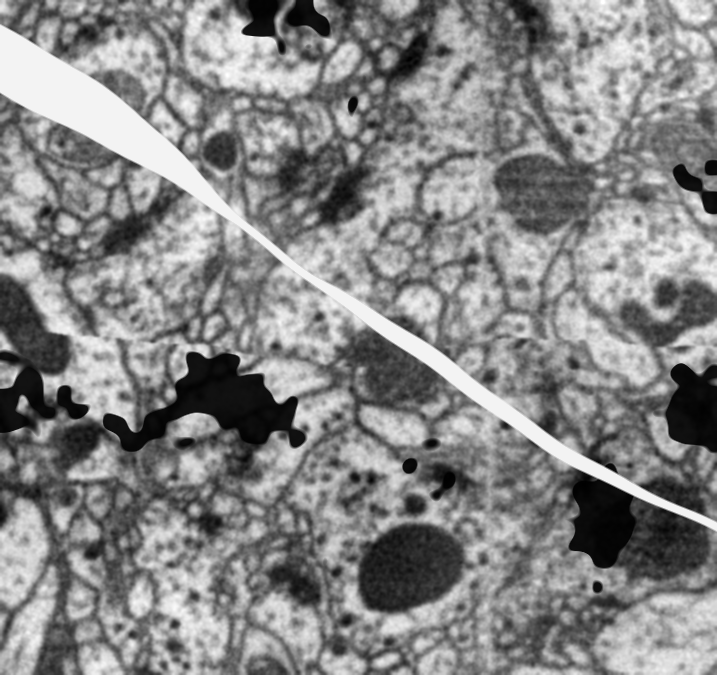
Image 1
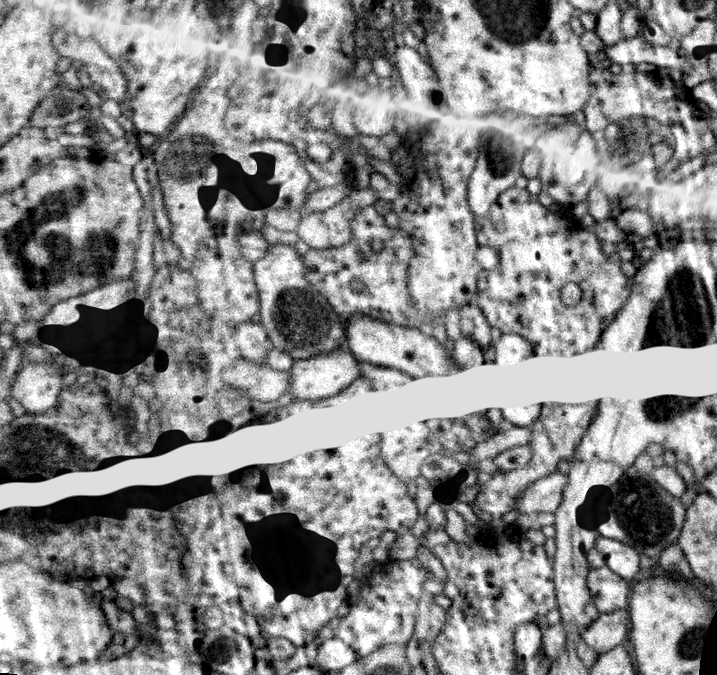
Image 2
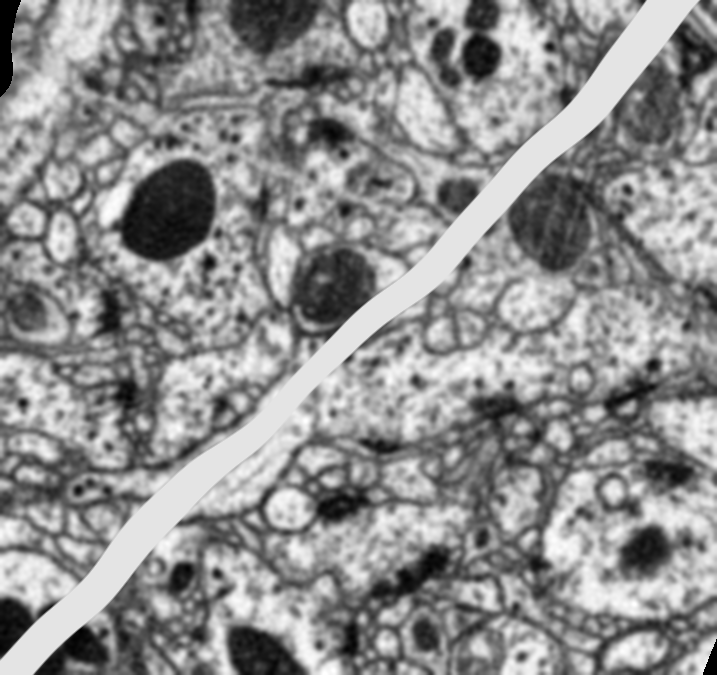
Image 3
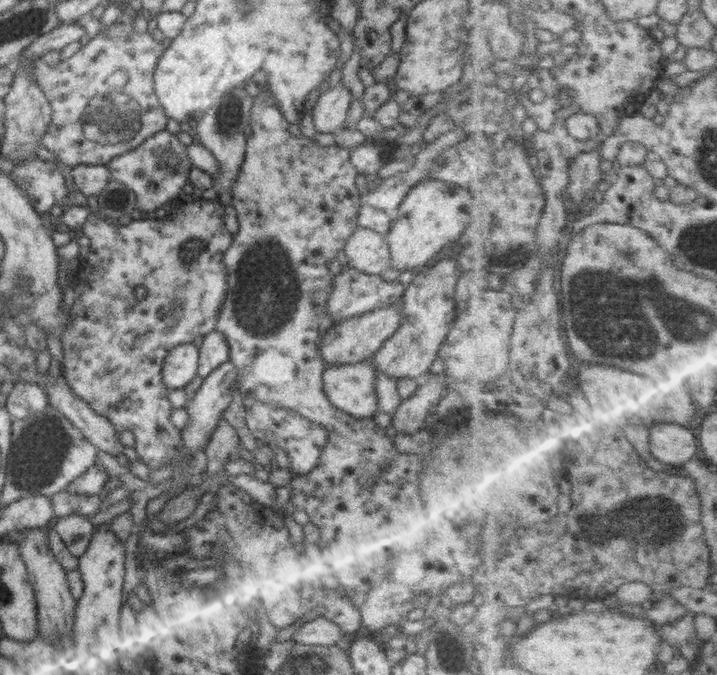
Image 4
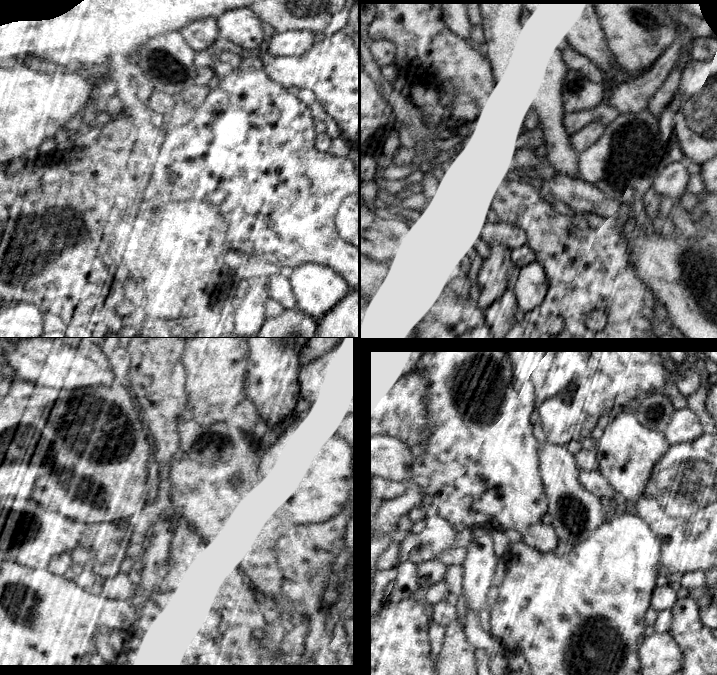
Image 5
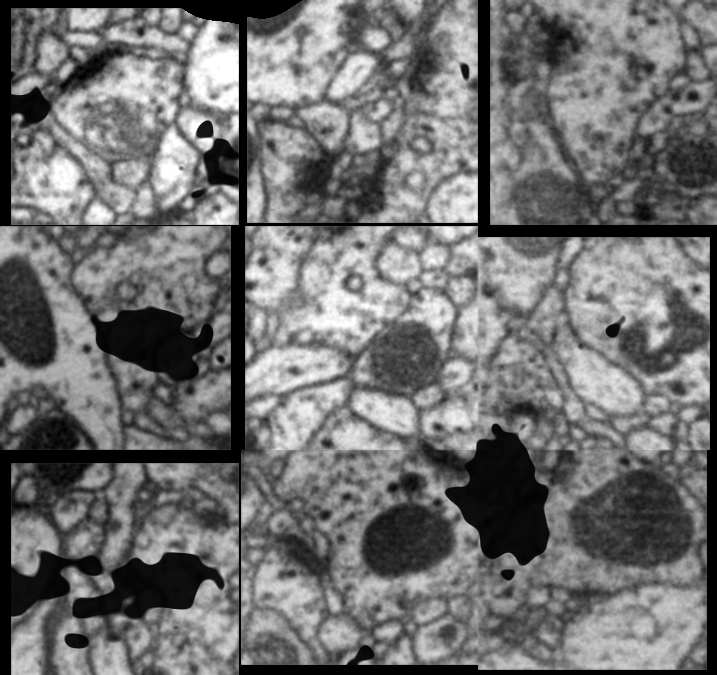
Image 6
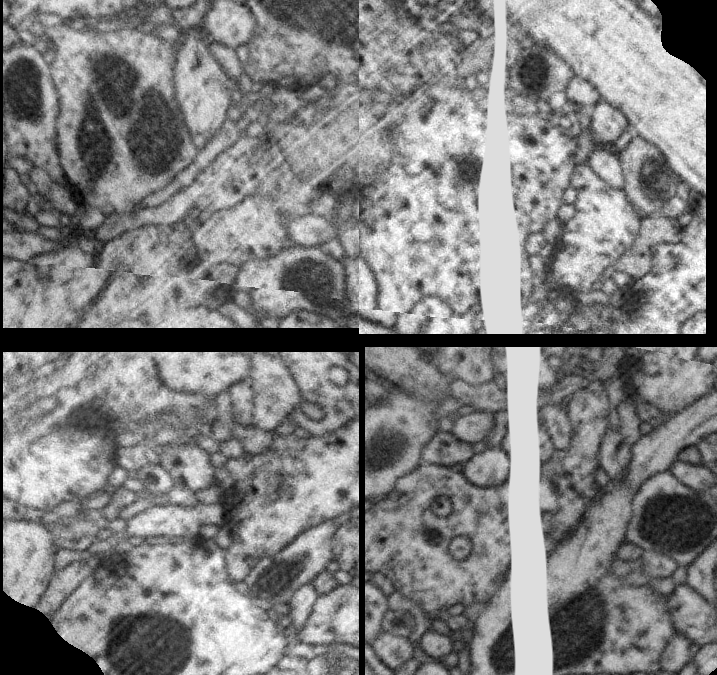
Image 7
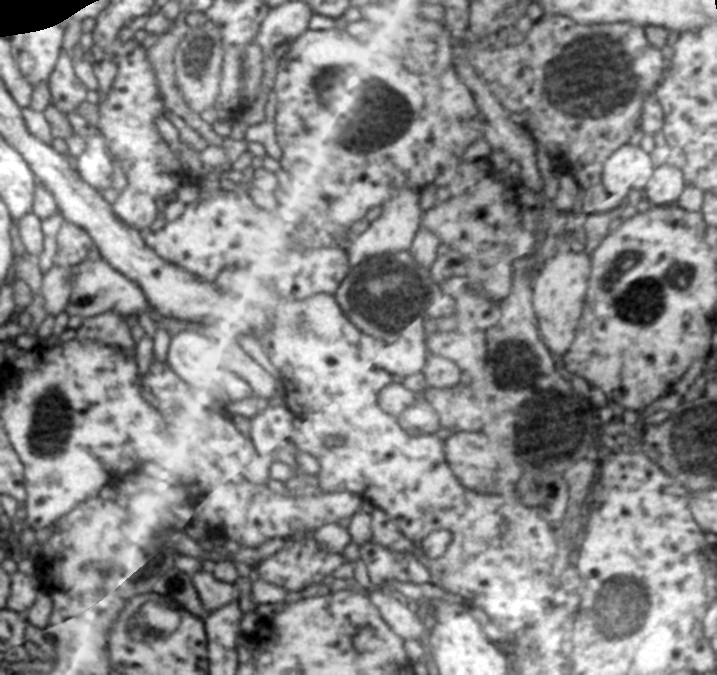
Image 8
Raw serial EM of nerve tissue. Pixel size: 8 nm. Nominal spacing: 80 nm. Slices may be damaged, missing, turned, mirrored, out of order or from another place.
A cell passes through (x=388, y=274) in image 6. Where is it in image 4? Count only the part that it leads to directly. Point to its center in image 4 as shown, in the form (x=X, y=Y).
(x=367, y=251)

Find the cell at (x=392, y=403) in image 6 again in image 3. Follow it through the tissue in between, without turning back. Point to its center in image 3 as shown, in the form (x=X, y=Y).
(x=285, y=255)

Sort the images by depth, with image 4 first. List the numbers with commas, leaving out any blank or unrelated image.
4, 5, 7, 2, 6, 1, 3, 8

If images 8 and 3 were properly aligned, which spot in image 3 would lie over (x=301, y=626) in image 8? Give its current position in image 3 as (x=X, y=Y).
(x=566, y=539)

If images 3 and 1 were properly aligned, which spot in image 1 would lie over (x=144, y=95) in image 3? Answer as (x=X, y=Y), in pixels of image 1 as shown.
(x=508, y=623)

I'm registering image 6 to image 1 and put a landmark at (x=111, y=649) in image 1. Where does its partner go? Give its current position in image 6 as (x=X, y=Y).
(x=117, y=650)

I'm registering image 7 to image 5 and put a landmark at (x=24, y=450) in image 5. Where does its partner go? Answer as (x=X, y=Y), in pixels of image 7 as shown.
(x=106, y=84)

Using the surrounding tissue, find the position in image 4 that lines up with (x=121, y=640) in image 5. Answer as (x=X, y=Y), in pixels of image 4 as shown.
(x=644, y=103)

